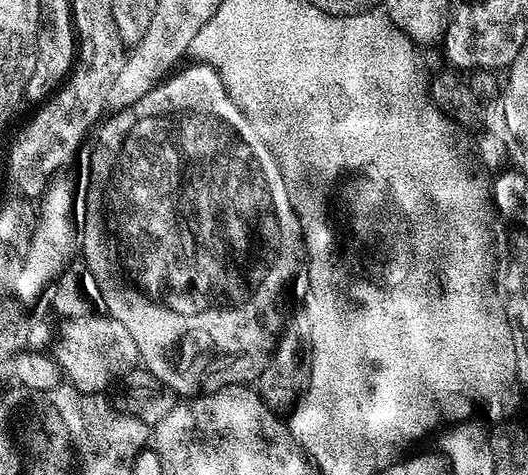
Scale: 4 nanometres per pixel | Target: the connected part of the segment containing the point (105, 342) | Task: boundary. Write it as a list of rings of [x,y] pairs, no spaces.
[[[89,315],[84,318],[61,320],[58,336],[54,341],[54,361],[60,366],[67,384],[73,389],[97,395],[105,392],[111,381],[119,382],[125,373],[132,372],[141,364],[140,343],[130,336],[130,331],[107,315]]]

